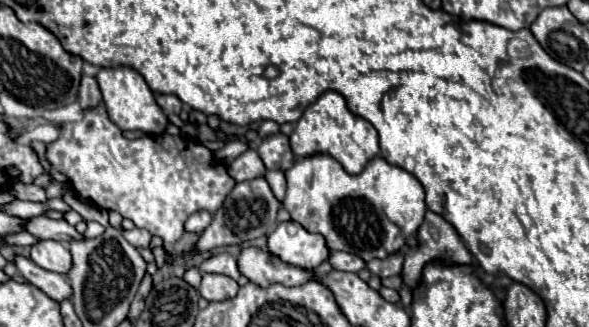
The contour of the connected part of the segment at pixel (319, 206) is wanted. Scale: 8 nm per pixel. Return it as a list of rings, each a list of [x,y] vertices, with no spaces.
[[[313,155],[307,159],[297,159],[295,165],[285,171],[285,177],[287,193],[283,199],[283,207],[291,213],[291,219],[307,231],[323,235],[329,249],[353,253],[365,263],[369,263],[371,259],[385,259],[387,255],[401,251],[407,245],[407,237],[419,229],[419,223],[423,223],[423,215],[427,211],[423,185],[411,173],[387,163],[383,157],[371,159],[363,173],[349,175],[333,157]]]

